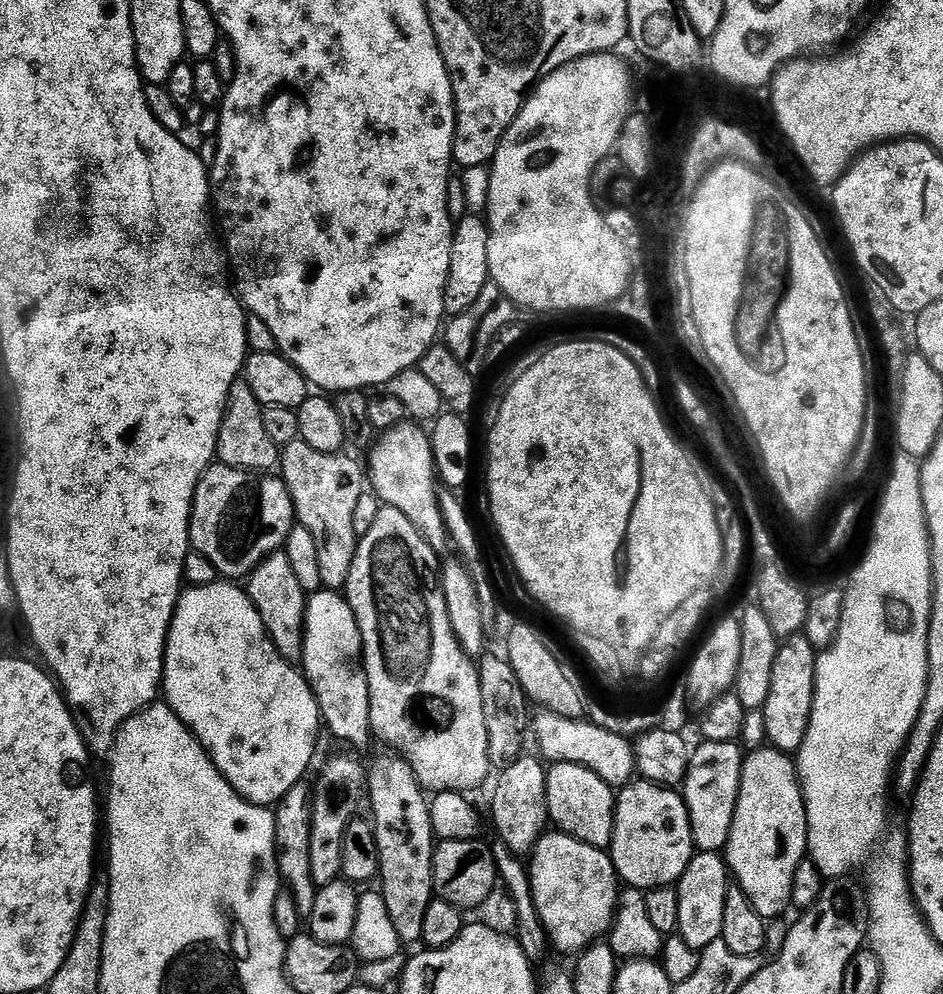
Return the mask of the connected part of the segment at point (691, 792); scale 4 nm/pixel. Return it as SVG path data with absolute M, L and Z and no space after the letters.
M710 740L701 743L701 748L691 753L688 762L688 775L682 785L684 803L692 818L693 829L708 828L711 824L731 825L732 815L740 797L740 779L745 753L739 743L727 740Z

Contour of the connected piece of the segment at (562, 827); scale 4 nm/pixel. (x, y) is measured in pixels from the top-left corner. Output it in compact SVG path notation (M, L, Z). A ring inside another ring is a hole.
M552 764L548 768L546 802L548 819L559 831L570 834L595 848L612 847L617 793L594 770L581 764Z

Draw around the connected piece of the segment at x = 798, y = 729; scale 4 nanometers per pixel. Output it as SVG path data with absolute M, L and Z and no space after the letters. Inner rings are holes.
M807 635L792 636L785 639L778 650L778 658L774 658L774 675L770 678L770 698L766 698L763 714L766 718L766 734L768 744L780 752L799 753L802 742L806 742L806 730L810 726L810 714L814 710L814 690L816 689L816 657L818 648L811 644Z

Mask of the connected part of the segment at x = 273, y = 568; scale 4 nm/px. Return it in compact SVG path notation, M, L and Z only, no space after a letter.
M283 551L266 557L246 580L248 597L254 602L274 646L285 662L303 661L304 658L304 610L306 593L294 574L294 566Z

